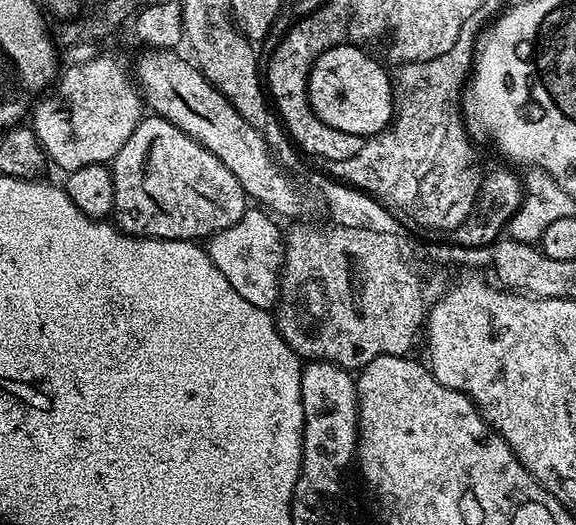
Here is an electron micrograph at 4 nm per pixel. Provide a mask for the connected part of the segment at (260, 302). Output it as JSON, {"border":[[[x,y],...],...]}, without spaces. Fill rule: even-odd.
{"border":[[[250,207],[227,230],[219,230],[208,237],[207,251],[211,262],[223,270],[223,278],[251,302],[251,306],[272,309],[281,294],[281,265],[285,263],[285,241],[283,228],[276,224],[268,211],[260,207]],[[261,211],[261,212],[260,212]],[[273,220],[274,221],[273,221]]]}

